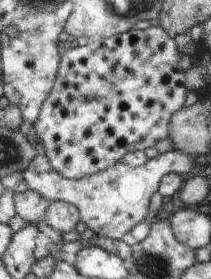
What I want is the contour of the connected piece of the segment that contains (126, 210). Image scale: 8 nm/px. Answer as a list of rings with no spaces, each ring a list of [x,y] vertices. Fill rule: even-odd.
[[[173,150],[159,154],[155,159],[148,159],[143,167],[131,168],[118,162],[92,176],[73,180],[63,178],[49,167],[47,155],[45,157],[45,151],[41,151],[37,161],[33,161],[33,165],[29,165],[21,174],[27,183],[27,190],[37,191],[50,203],[63,201],[75,205],[80,211],[80,221],[96,235],[123,240],[137,223],[147,217],[151,197],[158,192],[159,181],[169,173],[177,173],[179,176],[191,173],[192,167],[193,157],[189,153]]]

